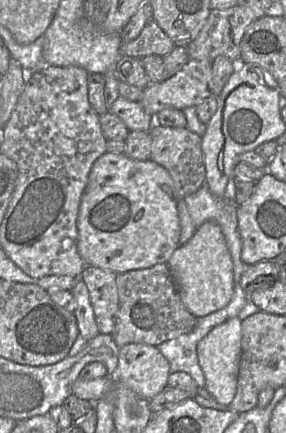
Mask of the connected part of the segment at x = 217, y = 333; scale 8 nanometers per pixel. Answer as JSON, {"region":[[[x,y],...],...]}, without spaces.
{"region":[[[234,317],[213,328],[197,345],[197,357],[205,377],[205,389],[218,403],[230,406],[238,382],[241,359],[242,320]]]}

